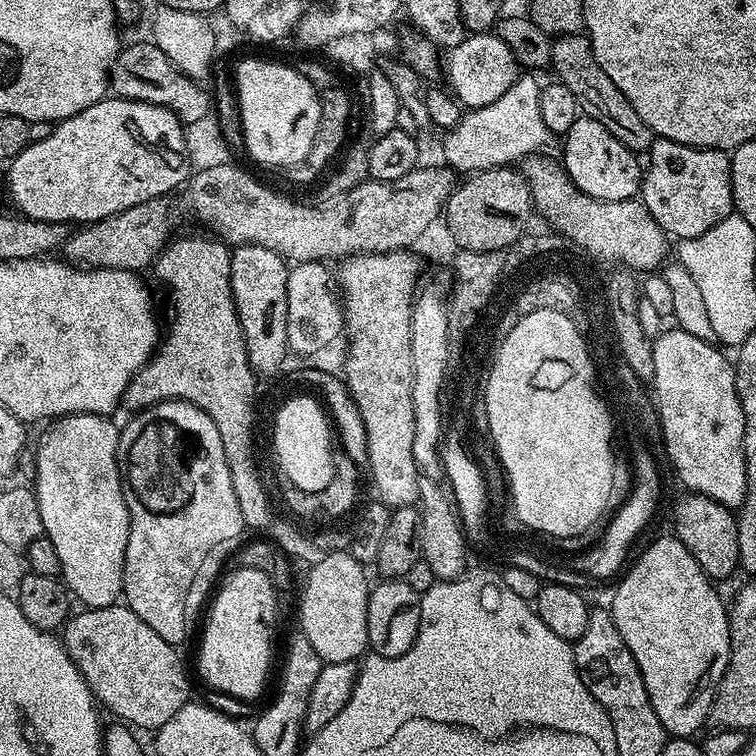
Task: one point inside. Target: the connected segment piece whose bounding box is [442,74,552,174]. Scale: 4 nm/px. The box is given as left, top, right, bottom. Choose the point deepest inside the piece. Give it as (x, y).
(510, 128)

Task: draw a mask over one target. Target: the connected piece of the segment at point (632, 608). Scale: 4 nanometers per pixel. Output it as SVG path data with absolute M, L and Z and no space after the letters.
M675 535L658 537L630 568L619 577L620 585L612 596L612 621L618 626L618 634L622 634L626 646L630 646L638 670L642 670L642 682L646 682L646 694L650 694L658 722L662 722L669 737L695 737L695 732L708 720L716 688L728 665L728 655L732 653L728 608L716 593L717 585L704 573L702 566L694 562L694 554L690 554Z

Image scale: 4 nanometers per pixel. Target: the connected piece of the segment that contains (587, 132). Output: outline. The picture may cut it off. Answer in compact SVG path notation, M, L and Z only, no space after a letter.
M583 114L577 115L574 126L564 133L564 156L562 163L565 172L574 182L578 190L582 190L590 198L598 198L606 202L622 202L634 200L640 196L642 183L642 164L637 153L631 152L602 122Z

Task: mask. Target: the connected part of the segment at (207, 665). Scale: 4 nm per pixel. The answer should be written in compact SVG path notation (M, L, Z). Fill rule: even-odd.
M237 567L228 577L223 577L222 583L215 589L211 597L212 609L208 612L208 621L204 624L204 637L200 640L200 672L204 675L204 680L212 688L217 688L220 692L225 692L228 696L237 696L240 700L252 700L255 696L260 696L264 692L264 683L268 680L268 667L272 664L272 631L276 628L276 588L272 585L273 577L262 570L254 568Z

